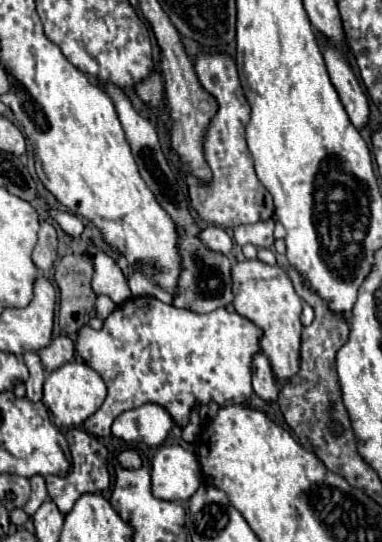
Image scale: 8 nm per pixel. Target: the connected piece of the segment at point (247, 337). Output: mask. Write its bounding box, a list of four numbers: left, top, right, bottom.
[75,297,263,439]

